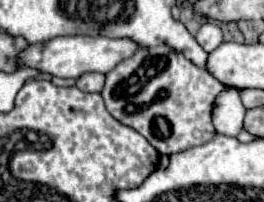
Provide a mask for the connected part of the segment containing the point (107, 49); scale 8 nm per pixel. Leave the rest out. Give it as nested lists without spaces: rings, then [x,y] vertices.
[[[57,37],[45,43],[29,45],[19,55],[19,65],[35,67],[43,73],[57,77],[73,77],[79,79],[83,73],[109,73],[121,59],[129,59],[141,47],[133,43],[133,39],[111,39],[111,37]]]

